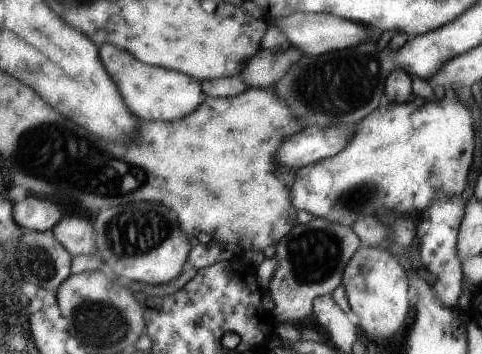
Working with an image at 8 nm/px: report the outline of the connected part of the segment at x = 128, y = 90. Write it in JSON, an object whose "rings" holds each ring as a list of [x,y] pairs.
{"rings":[[[113,44],[101,48],[103,60],[114,81],[121,89],[123,100],[135,117],[145,121],[174,121],[182,119],[197,110],[207,98],[202,83],[187,73],[180,73],[165,67],[158,67],[139,62],[127,50],[121,50]]]}

